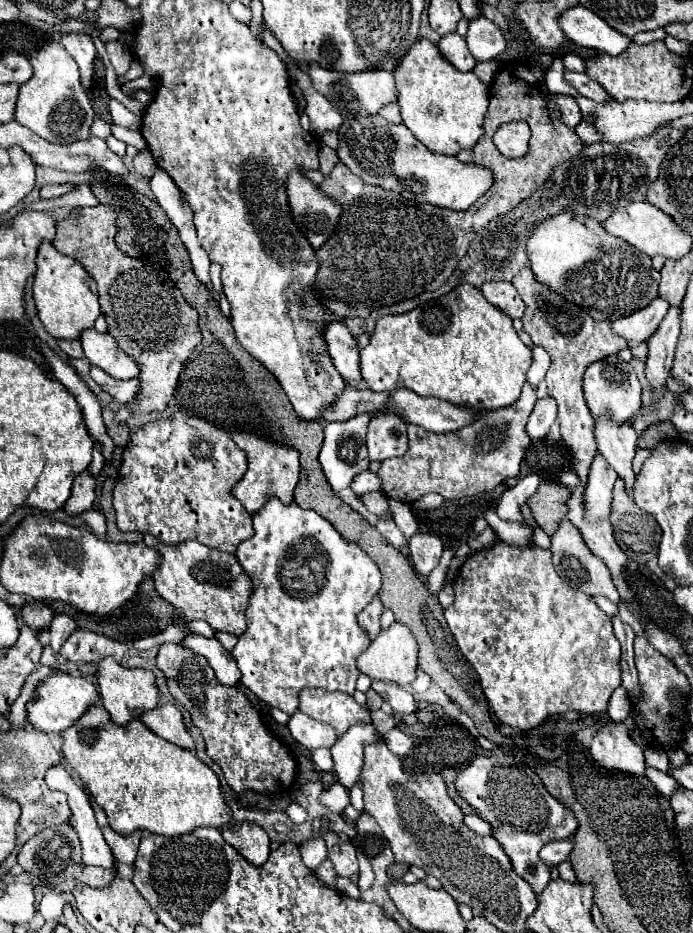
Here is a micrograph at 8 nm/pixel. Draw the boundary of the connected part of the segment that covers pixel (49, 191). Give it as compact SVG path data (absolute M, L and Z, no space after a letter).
M54 184L54 186L44 186L40 192L40 198L56 198L74 190L76 184Z

